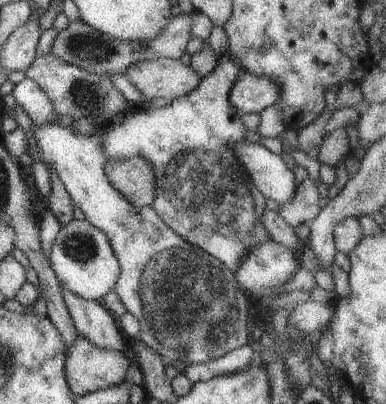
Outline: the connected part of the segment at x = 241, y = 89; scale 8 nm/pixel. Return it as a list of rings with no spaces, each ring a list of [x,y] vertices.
[[[241,71],[236,79],[229,101],[242,113],[260,113],[279,101],[281,85],[267,75],[253,75],[249,71]]]

